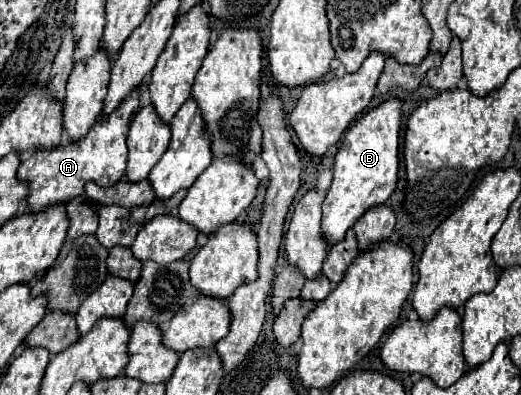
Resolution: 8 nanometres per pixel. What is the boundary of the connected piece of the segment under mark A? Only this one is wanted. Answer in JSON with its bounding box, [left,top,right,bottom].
[16,91,140,213]

